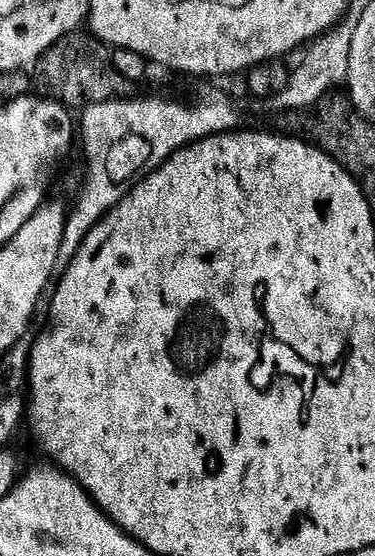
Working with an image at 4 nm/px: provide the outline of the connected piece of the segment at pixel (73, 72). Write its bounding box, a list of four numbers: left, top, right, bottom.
[34,33,135,109]

